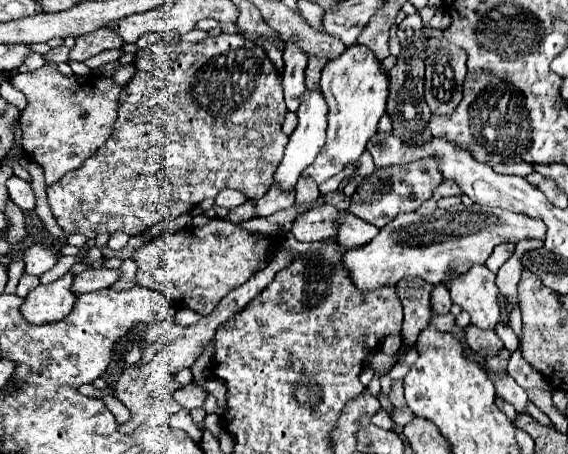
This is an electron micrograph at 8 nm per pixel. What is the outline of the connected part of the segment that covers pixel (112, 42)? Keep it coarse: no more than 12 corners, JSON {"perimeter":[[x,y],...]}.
{"perimeter":[[102,27],[76,37],[70,61],[86,61],[122,41]]}

